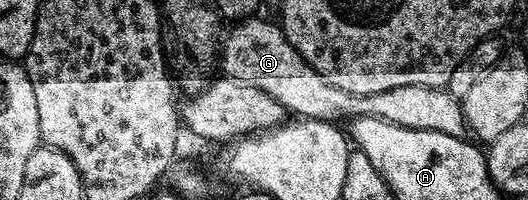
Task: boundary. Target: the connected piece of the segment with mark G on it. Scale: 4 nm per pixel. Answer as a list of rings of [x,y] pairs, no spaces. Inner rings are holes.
[[[245,18],[229,32],[229,37],[224,37],[219,48],[219,68],[226,76],[239,78],[239,82],[247,82],[250,86],[259,86],[275,102],[285,107],[286,113],[297,118],[307,120],[328,120],[330,122],[348,122],[357,116],[379,118],[383,122],[391,122],[395,126],[407,126],[411,130],[439,130],[439,134],[451,134],[464,137],[467,129],[465,118],[461,113],[461,105],[455,97],[445,88],[428,88],[427,86],[399,86],[395,90],[383,90],[379,94],[347,94],[347,90],[339,90],[339,86],[331,86],[323,74],[319,74],[310,64],[301,57],[299,50],[287,42],[280,23],[258,18]]]

